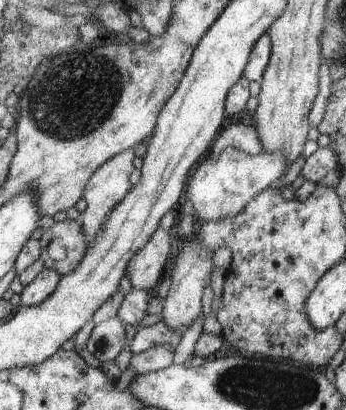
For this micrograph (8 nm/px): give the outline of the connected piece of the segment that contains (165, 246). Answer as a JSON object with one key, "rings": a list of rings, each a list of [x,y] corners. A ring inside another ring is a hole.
{"rings":[[[160,228],[154,232],[150,242],[130,260],[127,275],[132,288],[151,290],[151,287],[164,277],[163,269],[169,255],[171,255],[171,235]]]}

